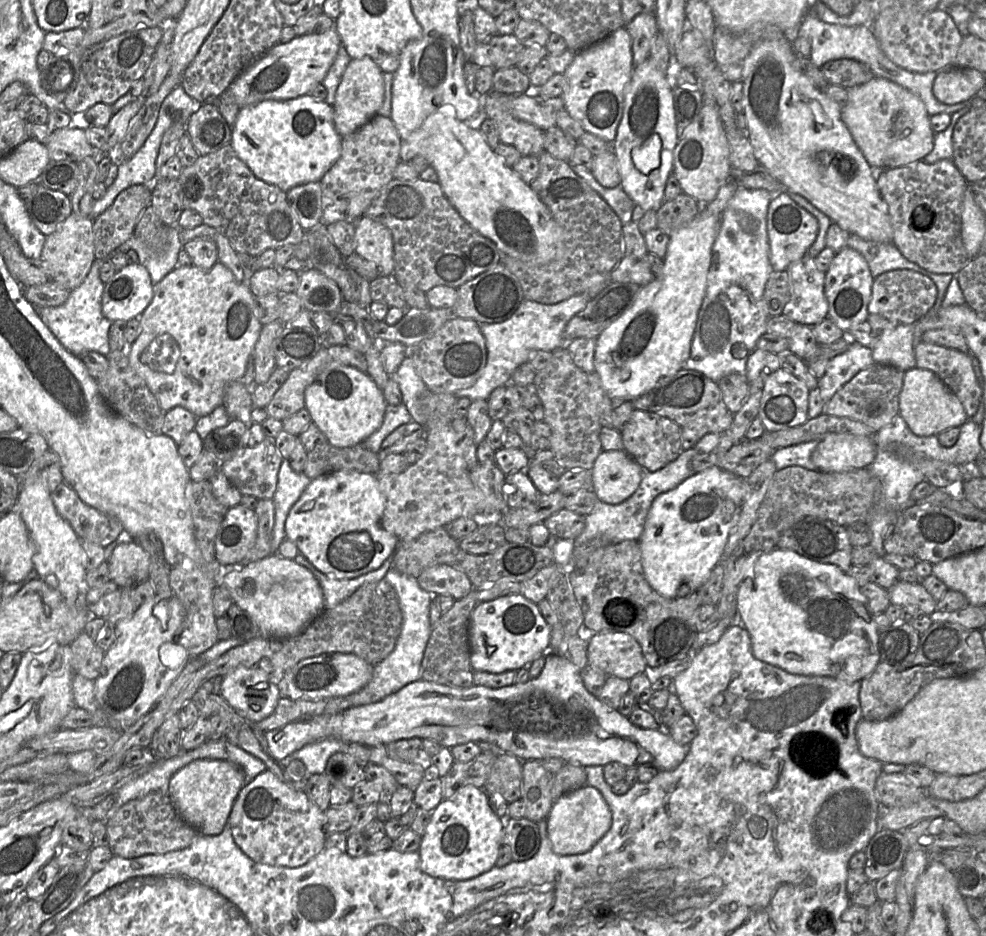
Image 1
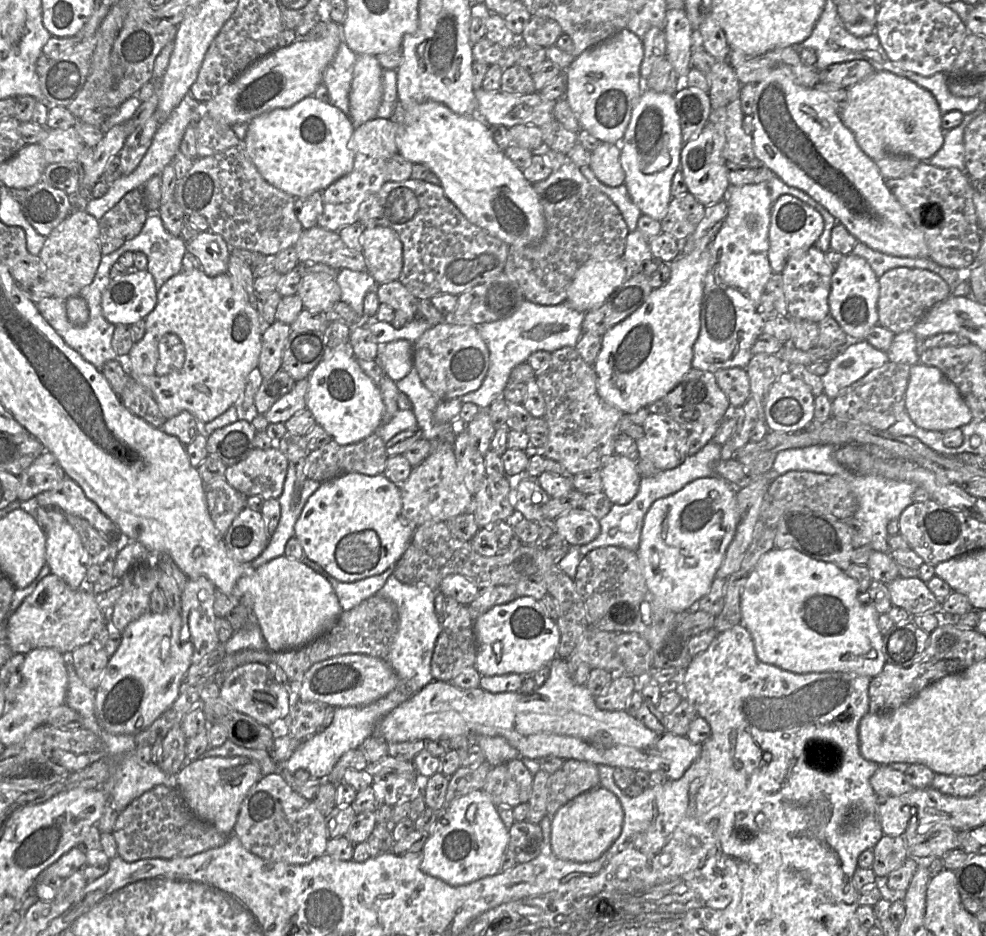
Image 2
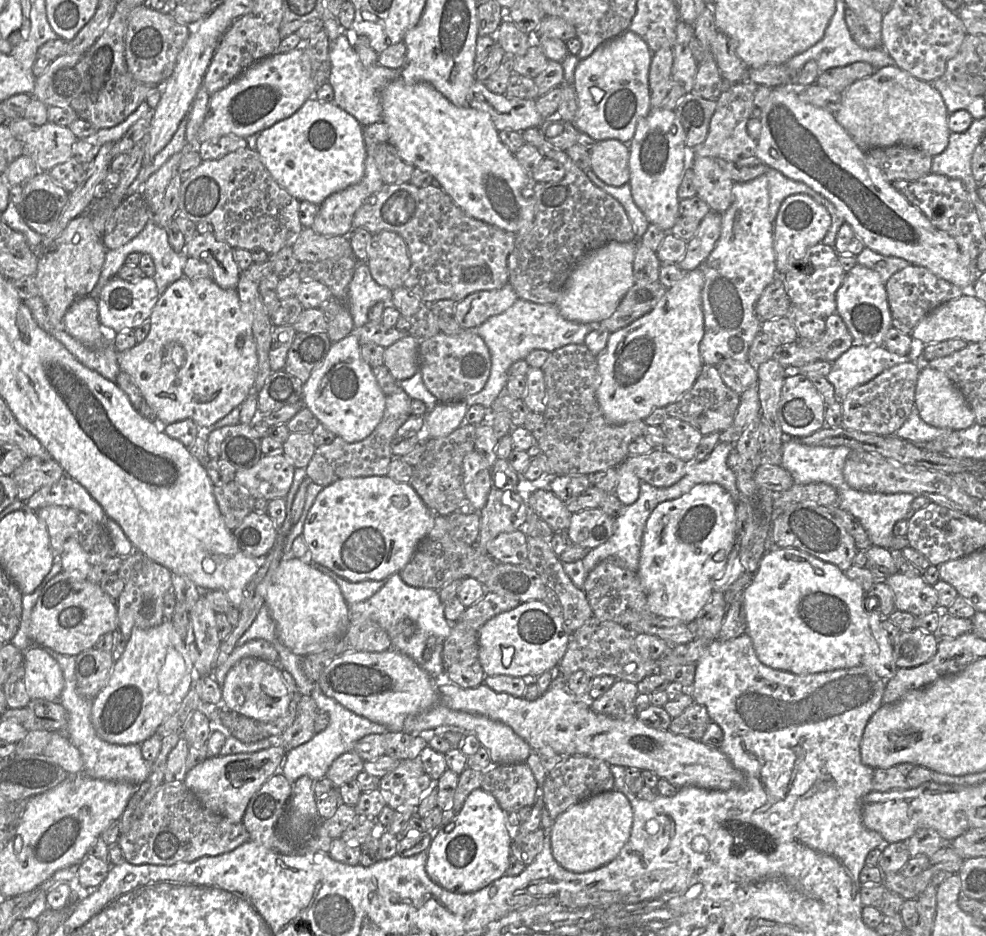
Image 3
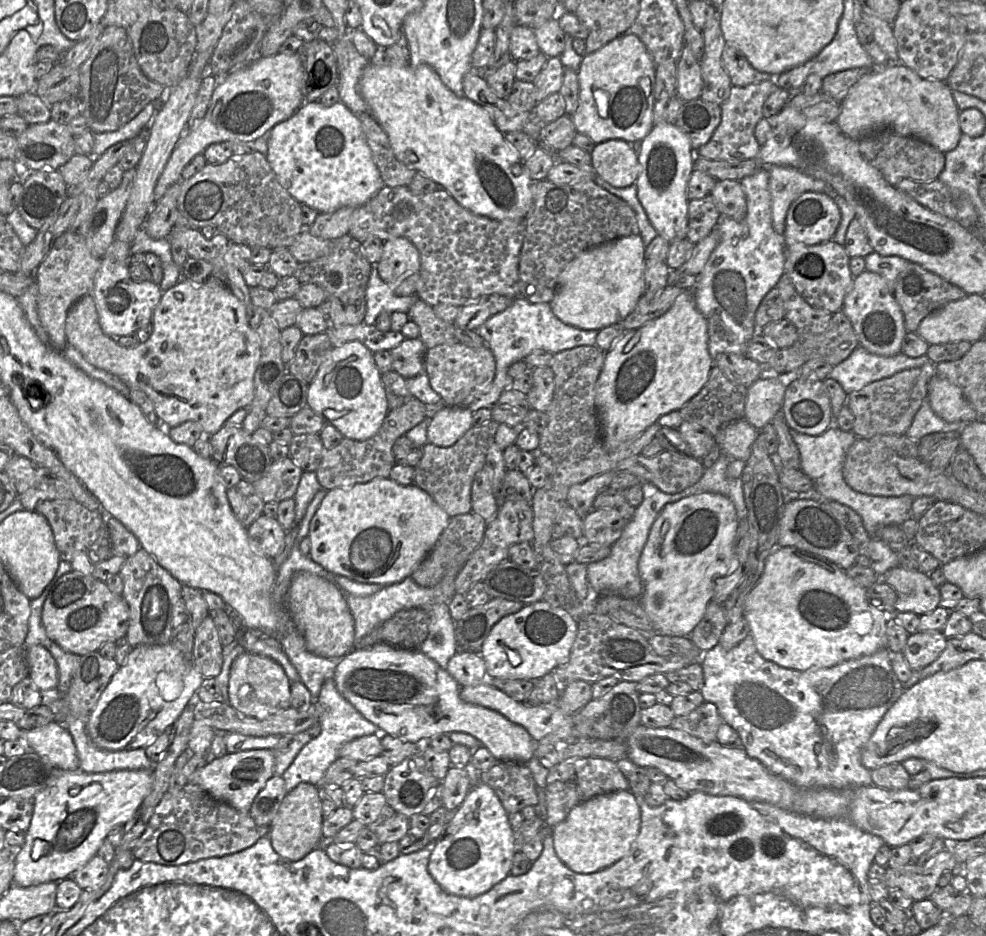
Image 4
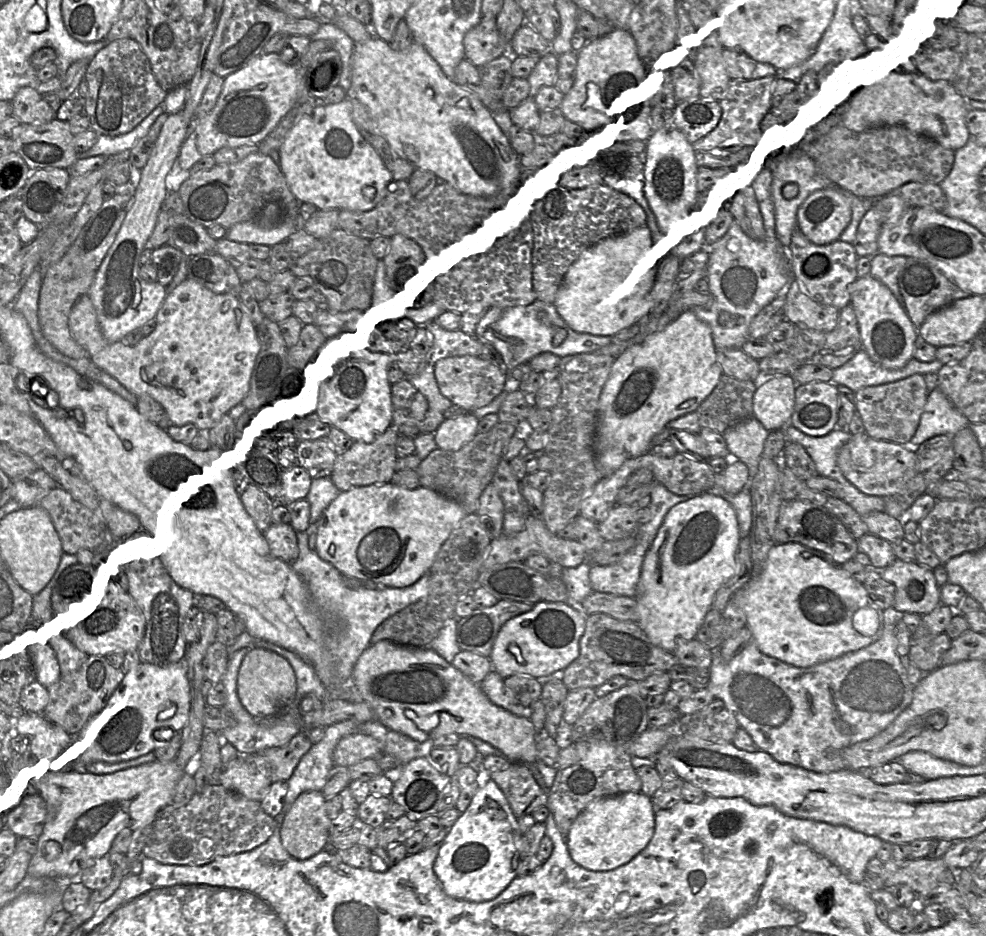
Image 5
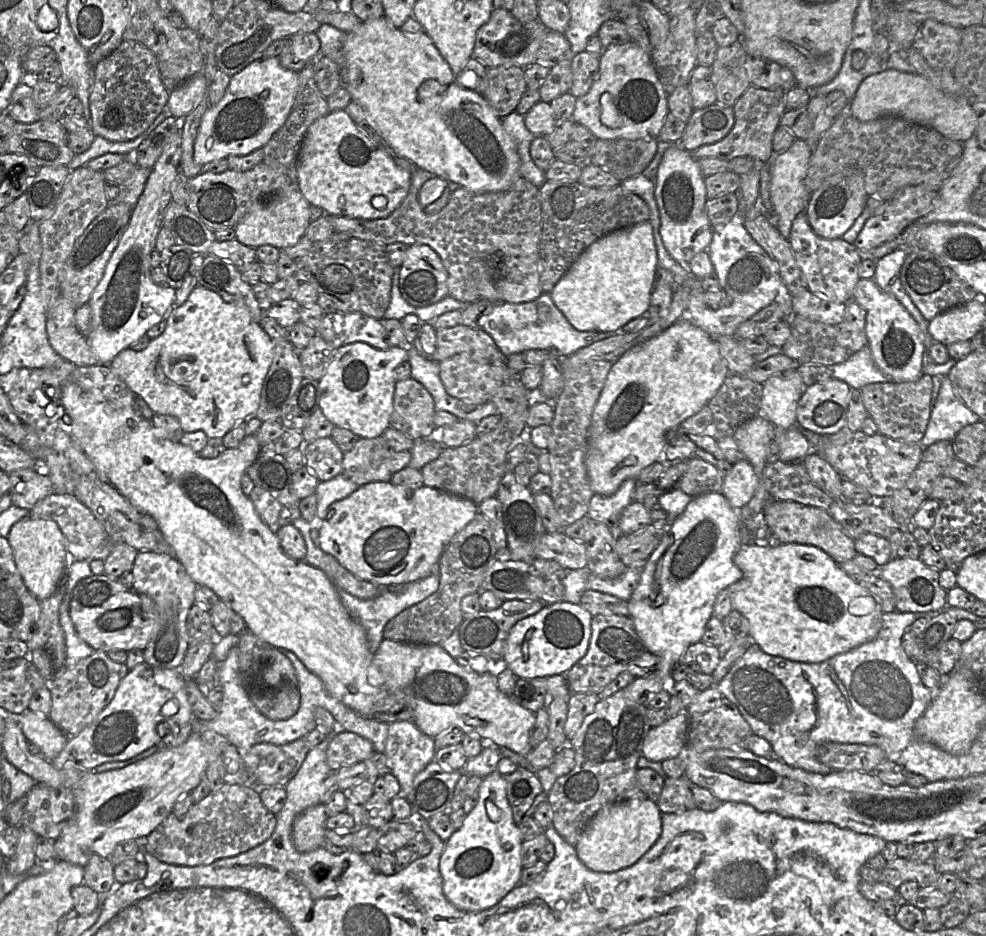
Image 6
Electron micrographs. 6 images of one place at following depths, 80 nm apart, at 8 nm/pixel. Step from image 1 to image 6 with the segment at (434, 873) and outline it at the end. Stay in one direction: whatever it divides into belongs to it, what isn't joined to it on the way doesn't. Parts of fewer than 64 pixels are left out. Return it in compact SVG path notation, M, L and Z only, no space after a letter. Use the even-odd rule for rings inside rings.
M493 771L481 782L475 807L445 843L439 859L443 893L456 909L477 913L500 903L520 882L522 837L507 800L503 775Z

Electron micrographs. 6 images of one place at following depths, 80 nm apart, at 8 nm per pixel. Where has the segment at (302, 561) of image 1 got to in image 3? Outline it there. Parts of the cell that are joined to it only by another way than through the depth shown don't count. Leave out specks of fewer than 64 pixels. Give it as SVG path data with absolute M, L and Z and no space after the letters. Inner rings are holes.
M309 550L307 555L301 560L304 563L311 563L312 567L331 577L340 587L343 597L345 598L349 606L371 598L383 587L386 582L386 580L365 580L361 582L348 581L338 576L327 567L313 562Z

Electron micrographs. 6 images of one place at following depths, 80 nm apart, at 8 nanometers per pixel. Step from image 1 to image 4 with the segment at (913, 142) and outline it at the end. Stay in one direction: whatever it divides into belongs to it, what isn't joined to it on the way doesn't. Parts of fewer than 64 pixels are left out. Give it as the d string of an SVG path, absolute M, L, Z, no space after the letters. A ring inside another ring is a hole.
M892 62L885 66L873 67L850 88L840 103L840 114L836 119L836 124L846 136L855 141L871 133L889 129L899 135L919 138L937 150L947 153L957 147L962 135L959 113L952 90L945 81L922 78L905 65Z

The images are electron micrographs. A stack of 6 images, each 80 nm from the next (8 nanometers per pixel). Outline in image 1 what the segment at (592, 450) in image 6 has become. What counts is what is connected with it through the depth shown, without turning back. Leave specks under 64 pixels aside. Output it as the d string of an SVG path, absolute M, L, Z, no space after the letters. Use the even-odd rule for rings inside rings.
M702 206L700 213L690 223L669 235L661 275L642 286L632 306L596 338L595 373L612 400L632 401L651 390L662 377L672 375L684 368L684 363L690 356L698 312L705 297L712 246L720 225L721 217L708 213Z

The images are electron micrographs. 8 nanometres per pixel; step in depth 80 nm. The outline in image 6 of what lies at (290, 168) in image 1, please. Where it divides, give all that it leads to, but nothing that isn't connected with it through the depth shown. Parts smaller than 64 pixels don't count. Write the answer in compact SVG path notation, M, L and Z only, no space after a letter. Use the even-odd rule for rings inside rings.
M345 110L330 111L325 116L315 121L308 129L305 138L303 140L299 156L296 162L296 170L298 174L298 187L305 198L311 205L322 208L326 214L338 217L351 217L357 219L381 219L389 217L404 201L406 198L411 182L411 173L401 167L399 167L393 159L382 150L375 142L373 142L365 133L363 133L353 122L349 114ZM377 195L384 195L387 198L387 205L384 208L377 209L372 205L373 197Z

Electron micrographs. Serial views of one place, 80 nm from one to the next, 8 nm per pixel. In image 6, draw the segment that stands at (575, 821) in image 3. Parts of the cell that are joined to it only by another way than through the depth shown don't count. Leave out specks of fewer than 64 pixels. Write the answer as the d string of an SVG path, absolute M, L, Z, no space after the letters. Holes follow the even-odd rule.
M629 799L601 808L583 830L576 846L577 857L591 871L614 873L633 866L658 841L662 833L662 812L647 799Z

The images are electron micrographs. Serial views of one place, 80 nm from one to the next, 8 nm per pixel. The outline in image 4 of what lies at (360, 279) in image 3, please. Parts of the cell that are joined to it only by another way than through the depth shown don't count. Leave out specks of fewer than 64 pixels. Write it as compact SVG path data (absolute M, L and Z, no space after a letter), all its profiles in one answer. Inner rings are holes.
M372 265L372 271L366 289L366 314L363 323L375 324L376 318L381 312L407 313L418 300L414 296L397 296L378 275L376 265Z

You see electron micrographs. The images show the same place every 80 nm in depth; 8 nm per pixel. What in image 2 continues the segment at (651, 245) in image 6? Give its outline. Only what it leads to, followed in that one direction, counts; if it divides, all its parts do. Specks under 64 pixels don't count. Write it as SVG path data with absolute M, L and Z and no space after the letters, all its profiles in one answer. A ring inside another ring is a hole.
M622 258L588 260L575 272L568 288L566 303L586 313L600 307L609 295L627 279Z

